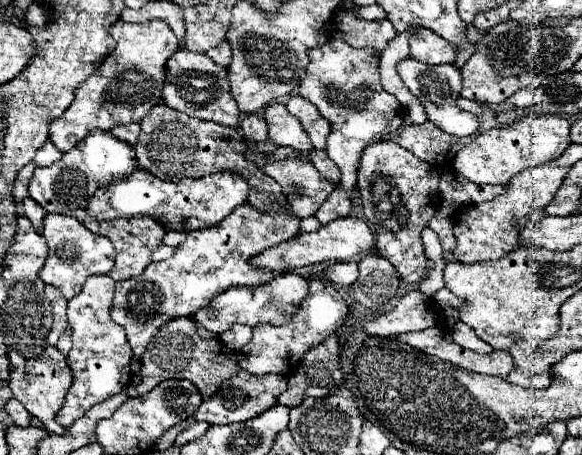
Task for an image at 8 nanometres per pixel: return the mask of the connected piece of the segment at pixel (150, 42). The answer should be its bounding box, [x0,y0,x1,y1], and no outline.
[49,20,179,152]

